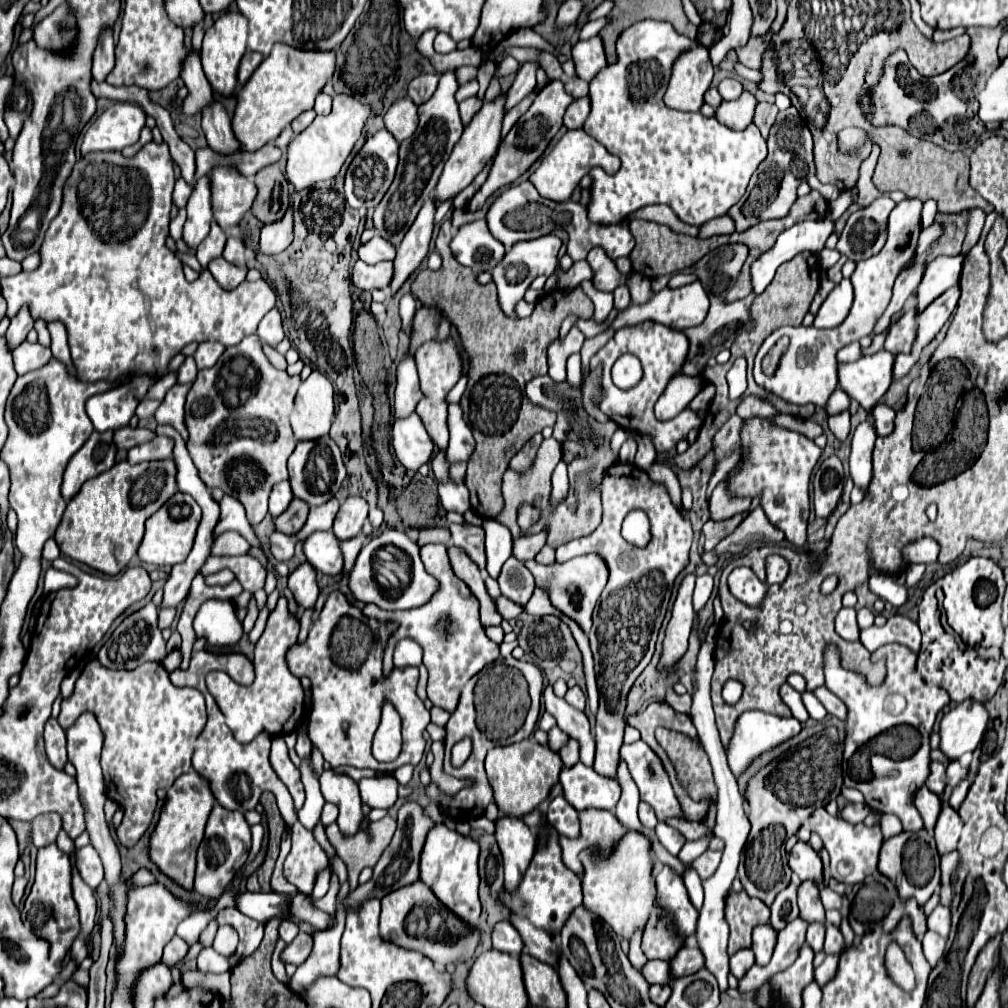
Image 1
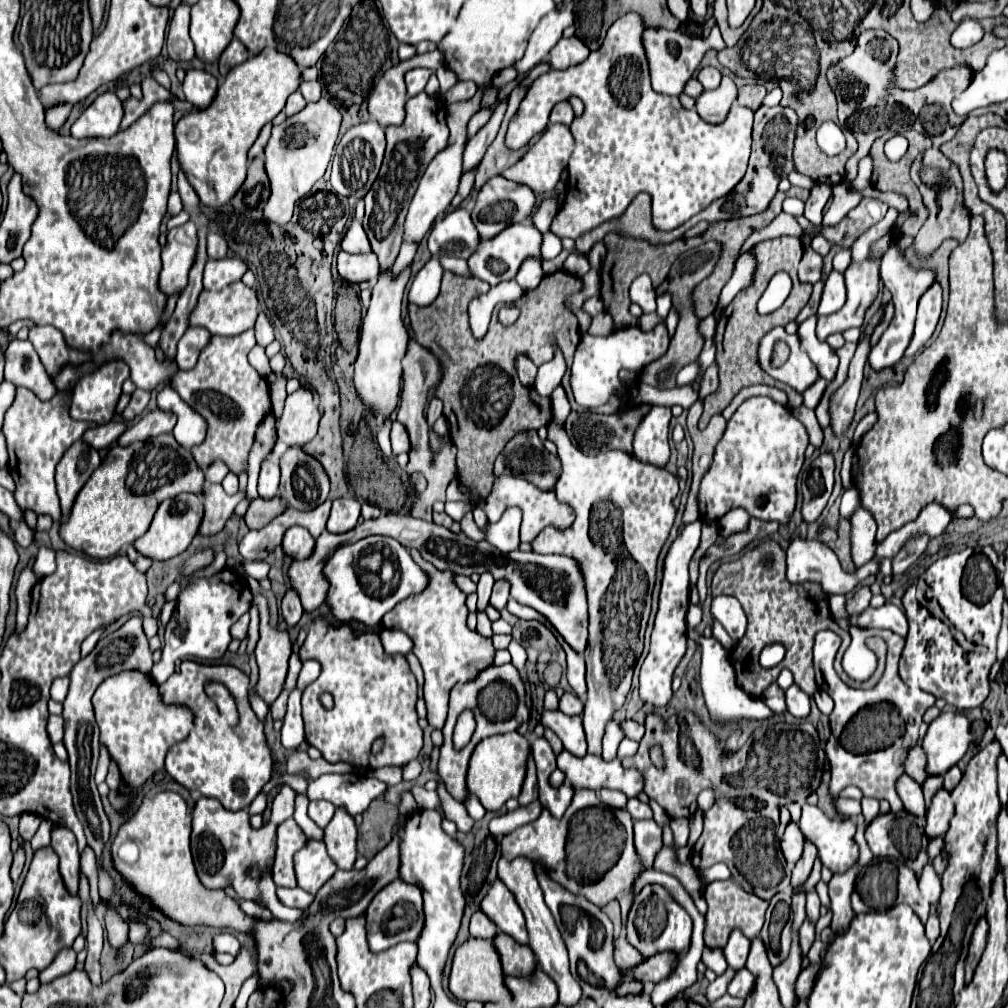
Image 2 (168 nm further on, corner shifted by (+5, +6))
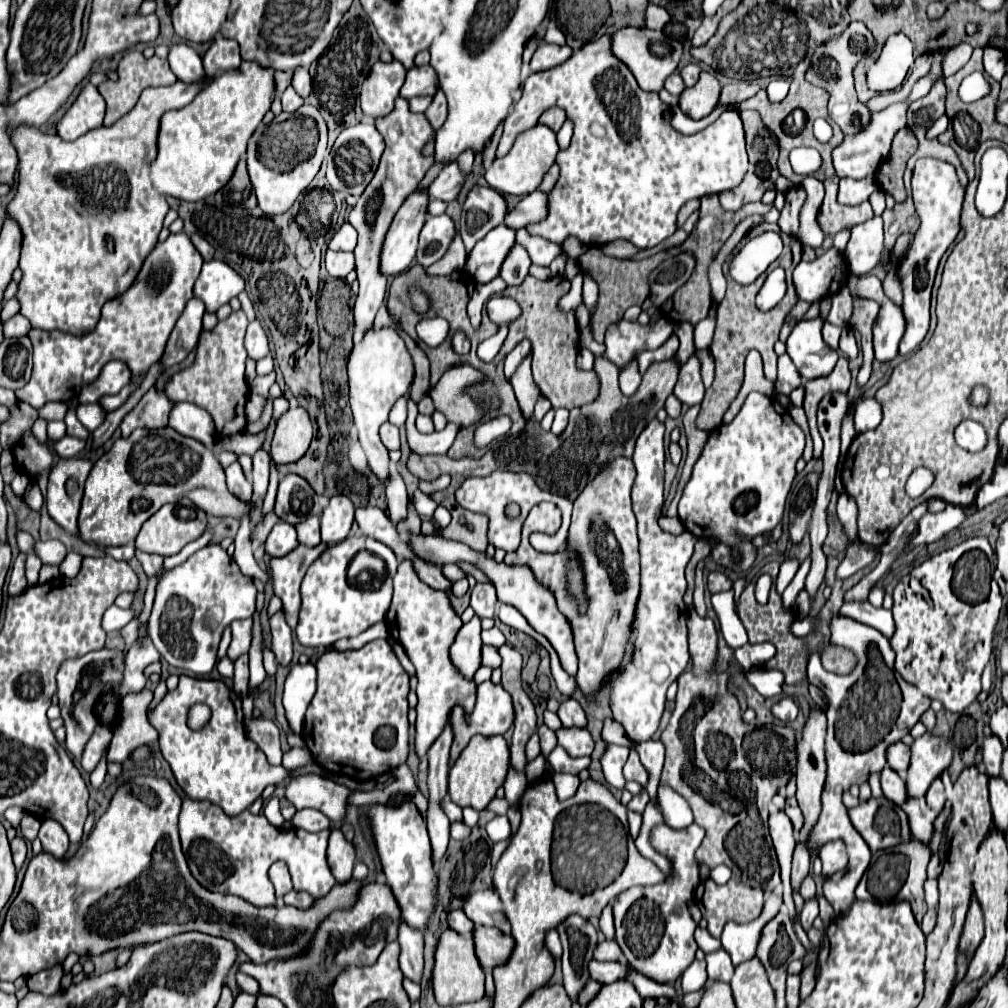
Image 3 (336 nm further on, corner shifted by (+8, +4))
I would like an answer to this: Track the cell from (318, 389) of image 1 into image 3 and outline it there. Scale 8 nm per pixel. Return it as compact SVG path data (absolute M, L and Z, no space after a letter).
M291 406L279 420L271 442L271 458L275 464L289 464L299 460L313 436L311 418L305 408Z

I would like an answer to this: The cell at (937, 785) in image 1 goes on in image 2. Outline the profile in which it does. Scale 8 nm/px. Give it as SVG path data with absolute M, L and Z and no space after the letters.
M912 746L912 748L908 750L906 760L904 760L904 772L906 772L910 778L914 778L918 784L922 784L922 782L928 778L928 774L924 772L924 764L926 764L926 760L924 760L924 750L922 750L922 746Z

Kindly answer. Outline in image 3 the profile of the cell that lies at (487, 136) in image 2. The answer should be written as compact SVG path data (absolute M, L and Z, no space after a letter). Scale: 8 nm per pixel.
M451 162L441 170L441 174L429 186L429 196L439 198L443 202L453 202L457 200L465 180L467 180L467 174L459 168L459 162Z

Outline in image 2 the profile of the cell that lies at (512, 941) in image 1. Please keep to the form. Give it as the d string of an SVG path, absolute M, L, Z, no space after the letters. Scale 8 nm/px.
M474 912L472 918L470 918L470 936L474 938L486 938L486 940L492 940L492 936L496 936L498 928L490 924L488 916L484 916L484 912Z

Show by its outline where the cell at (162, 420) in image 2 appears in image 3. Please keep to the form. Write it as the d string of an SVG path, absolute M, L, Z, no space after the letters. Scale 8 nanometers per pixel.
M151 388L141 398L141 402L123 418L123 422L119 426L123 438L127 438L135 428L149 428L149 430L165 428L171 406L173 404L167 400L163 390Z

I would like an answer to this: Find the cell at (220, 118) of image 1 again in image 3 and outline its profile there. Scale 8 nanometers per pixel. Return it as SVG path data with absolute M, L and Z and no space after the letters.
M175 44L169 50L169 66L177 80L181 82L201 82L205 70L201 66L201 56L187 44Z

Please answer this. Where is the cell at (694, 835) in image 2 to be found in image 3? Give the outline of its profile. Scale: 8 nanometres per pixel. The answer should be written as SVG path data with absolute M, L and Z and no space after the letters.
M665 824L657 826L657 830L651 834L651 842L671 858L673 876L657 886L631 888L623 892L613 904L615 922L623 922L615 940L623 948L627 962L637 972L643 972L657 982L675 982L693 962L697 952L697 944L693 940L693 930L697 924L693 922L685 902L693 896L699 884L699 864L695 860L695 850L699 848L703 836L705 830L697 824L685 830L669 830Z

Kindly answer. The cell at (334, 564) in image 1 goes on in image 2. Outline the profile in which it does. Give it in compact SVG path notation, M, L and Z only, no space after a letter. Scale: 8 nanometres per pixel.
M292 526L282 538L282 550L292 560L304 560L306 556L312 554L312 548L314 548L314 538L308 536L306 528Z

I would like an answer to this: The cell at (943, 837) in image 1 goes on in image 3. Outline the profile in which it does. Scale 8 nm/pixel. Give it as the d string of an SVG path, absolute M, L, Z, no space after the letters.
M937 778L937 780L929 786L929 790L927 790L925 798L927 798L927 808L929 808L931 816L933 816L933 818L937 818L937 816L939 816L939 812L943 810L943 806L945 806L945 802L947 802L941 778Z

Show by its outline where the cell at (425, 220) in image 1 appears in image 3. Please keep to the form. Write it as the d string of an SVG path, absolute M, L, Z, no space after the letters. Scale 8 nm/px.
M371 328L363 334L357 346L347 356L347 374L349 374L349 404L353 410L355 426L359 430L359 442L369 458L371 470L379 478L389 476L389 454L379 438L379 428L389 420L389 412L397 398L405 394L413 378L413 360L405 348L403 338L391 328Z

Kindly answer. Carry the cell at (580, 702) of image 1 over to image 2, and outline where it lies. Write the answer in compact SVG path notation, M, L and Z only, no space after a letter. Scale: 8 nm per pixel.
M564 694L560 698L560 712L572 716L572 714L582 714L582 710L584 710L584 704L576 694Z

